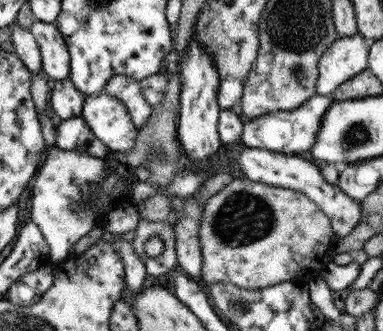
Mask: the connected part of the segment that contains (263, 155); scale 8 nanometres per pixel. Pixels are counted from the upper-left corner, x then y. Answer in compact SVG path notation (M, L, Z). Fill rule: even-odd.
M243 148L239 149L237 162L241 167L241 171L248 180L268 184L279 188L291 188L291 190L299 190L303 192L309 200L313 200L331 220L331 228L335 235L345 237L349 232L364 220L361 202L357 199L348 197L345 192L335 184L325 181L321 175L321 167L314 161L309 161L297 157L296 154L274 153L270 150Z

